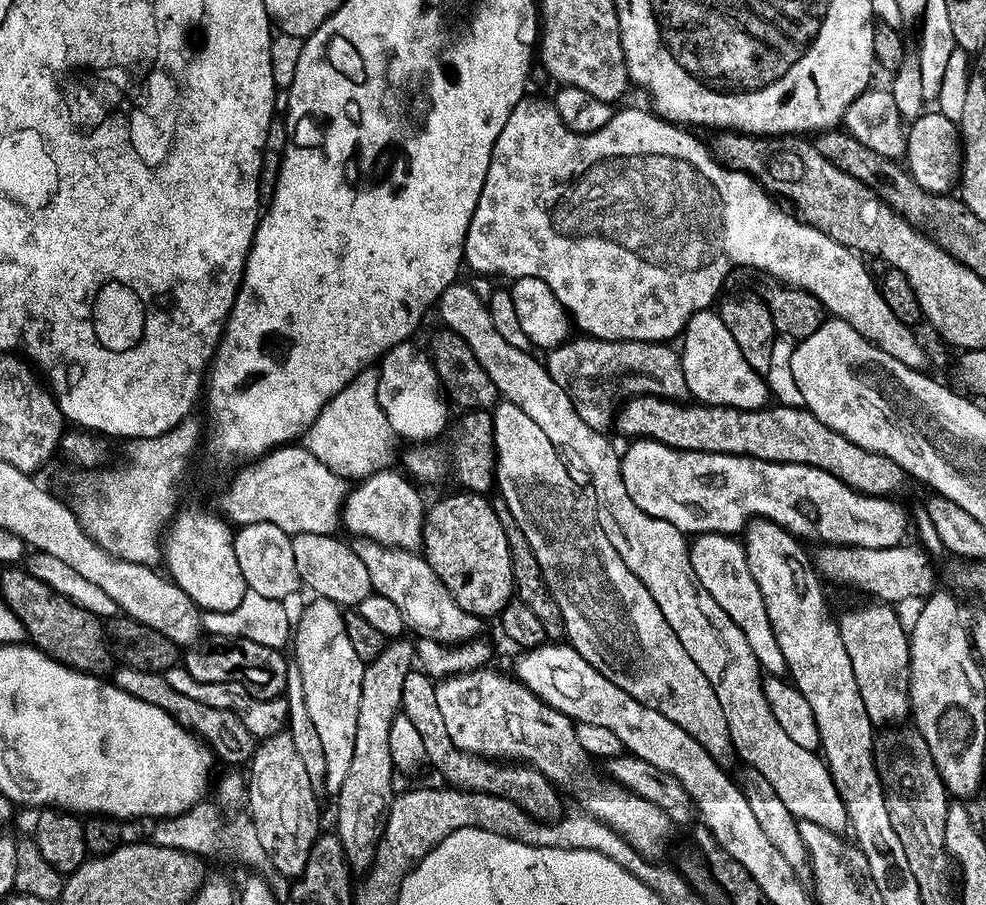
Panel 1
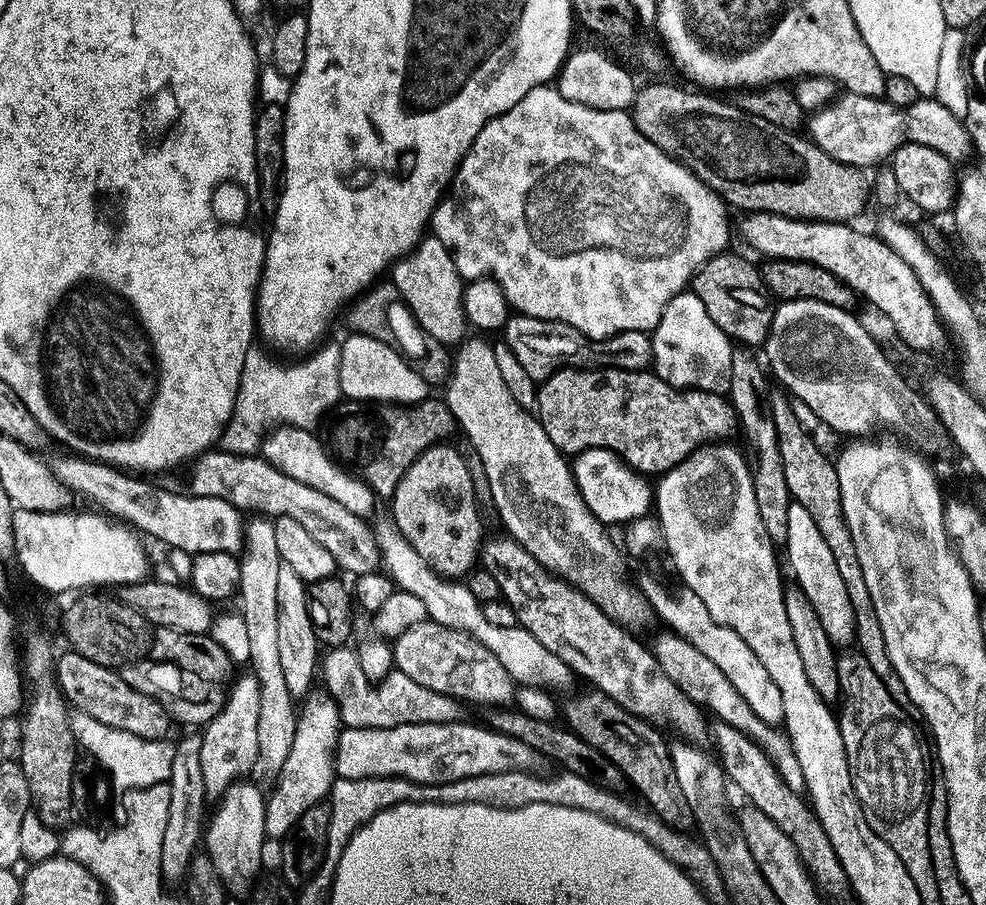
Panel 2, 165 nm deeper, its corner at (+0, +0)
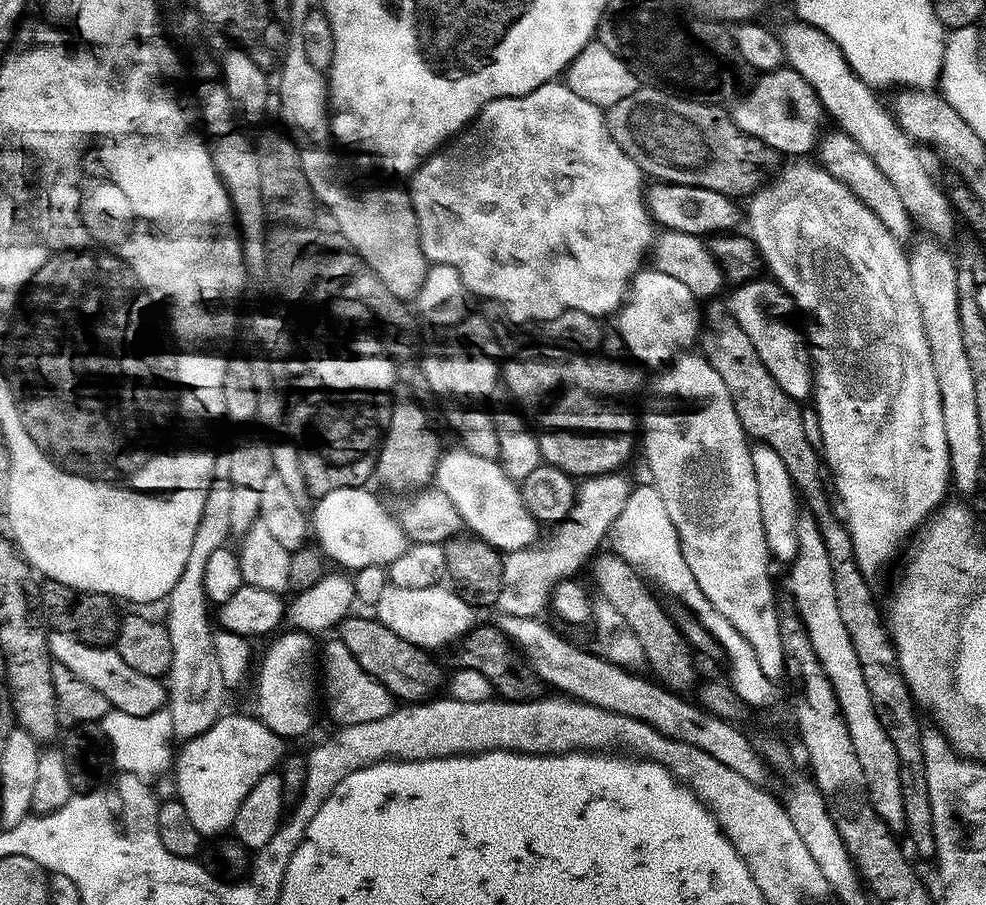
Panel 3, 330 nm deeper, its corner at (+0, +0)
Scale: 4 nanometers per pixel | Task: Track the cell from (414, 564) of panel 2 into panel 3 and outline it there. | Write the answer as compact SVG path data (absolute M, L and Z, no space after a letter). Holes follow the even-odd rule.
M367 487L330 490L315 501L316 509L310 512L310 532L320 543L319 551L329 560L337 560L344 570L365 568L371 564L387 566L402 555L406 537L400 529L397 517L380 505Z

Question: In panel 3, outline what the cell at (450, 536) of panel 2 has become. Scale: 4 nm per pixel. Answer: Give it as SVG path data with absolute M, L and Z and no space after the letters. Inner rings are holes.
M400 400L392 408L388 420L386 416L386 427L382 432L382 439L379 441L378 449L380 453L374 456L374 472L384 484L389 484L392 488L406 487L411 489L413 486L428 486L433 483L436 475L436 463L442 455L440 440L431 432L432 424L428 421L428 416L412 400Z

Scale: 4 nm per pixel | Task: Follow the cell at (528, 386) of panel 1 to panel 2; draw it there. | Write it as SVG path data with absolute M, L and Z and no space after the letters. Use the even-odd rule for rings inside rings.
M425 235L408 255L395 261L390 268L390 279L400 291L403 306L405 304L412 311L418 328L430 341L441 346L456 346L465 339L466 321L462 303L465 281L458 274L452 255L436 236Z

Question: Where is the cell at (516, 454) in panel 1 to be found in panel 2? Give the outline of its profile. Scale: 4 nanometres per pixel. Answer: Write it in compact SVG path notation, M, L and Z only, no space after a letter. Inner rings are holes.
M468 338L455 352L456 357L453 355L450 360L450 371L446 376L442 399L462 432L464 428L481 466L484 467L488 492L492 495L492 504L496 507L501 522L504 523L503 531L517 540L527 552L534 554L534 558L547 572L552 572L561 580L567 580L573 588L584 592L586 598L590 598L594 606L598 606L598 610L602 610L602 614L609 616L615 624L629 630L646 627L654 620L648 600L633 581L631 584L624 577L620 552L616 549L615 542L608 537L609 529L598 518L594 518L594 514L580 496L565 453L559 452L554 442L550 442L539 419L529 409L518 406L518 402L514 402L514 394L506 390L506 381L502 379L498 362L494 359L493 345L484 340Z

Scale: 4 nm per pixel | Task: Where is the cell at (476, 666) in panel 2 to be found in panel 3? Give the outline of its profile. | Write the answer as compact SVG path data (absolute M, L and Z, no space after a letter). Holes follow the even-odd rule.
M439 583L421 589L385 586L382 598L374 605L375 619L382 621L398 638L406 638L414 646L425 650L447 649L461 636L467 636L477 623L474 608L468 605L448 586Z

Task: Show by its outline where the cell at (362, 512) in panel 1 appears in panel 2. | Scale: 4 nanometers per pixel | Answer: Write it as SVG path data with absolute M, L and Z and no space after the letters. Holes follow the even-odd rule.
M277 425L261 441L261 457L286 474L288 478L294 478L294 480L298 480L298 482L302 482L302 484L326 494L326 496L338 501L342 507L350 510L356 516L369 517L368 514L373 510L374 502L376 502L375 492L360 477L353 473L350 475L342 469L344 467L339 466L329 456L325 445L321 440L319 442L314 434L309 429Z

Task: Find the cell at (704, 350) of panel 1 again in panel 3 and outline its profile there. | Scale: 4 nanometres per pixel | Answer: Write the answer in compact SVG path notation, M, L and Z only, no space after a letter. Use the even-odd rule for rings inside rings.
M652 266L637 272L628 285L628 295L614 316L620 340L628 347L633 356L631 359L641 360L636 361L641 365L664 366L681 350L691 349L702 331L702 312L696 305L697 298L677 278L670 278Z

